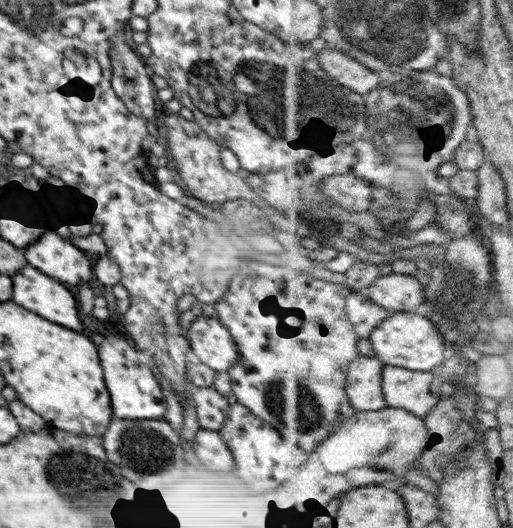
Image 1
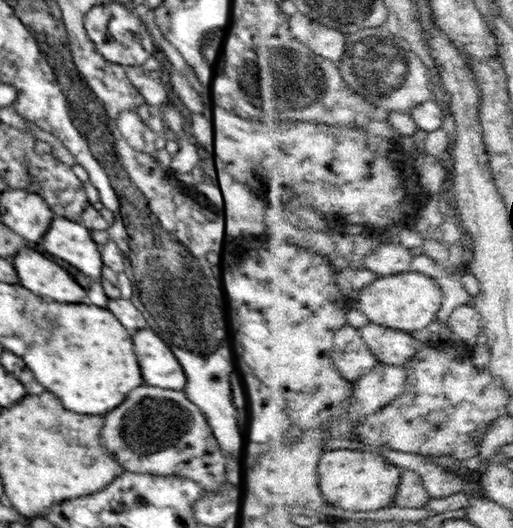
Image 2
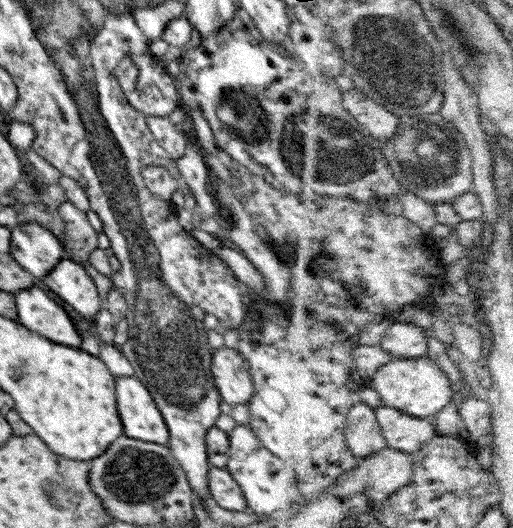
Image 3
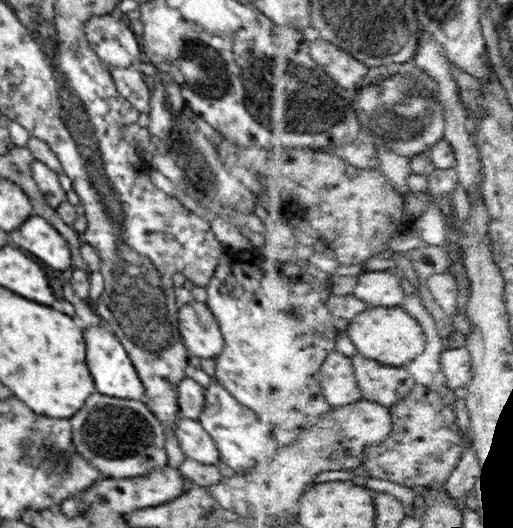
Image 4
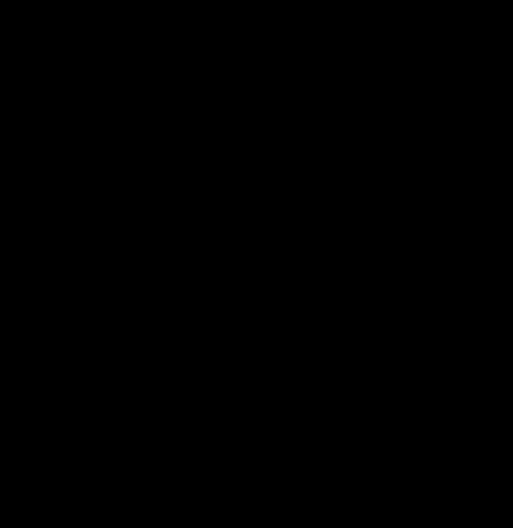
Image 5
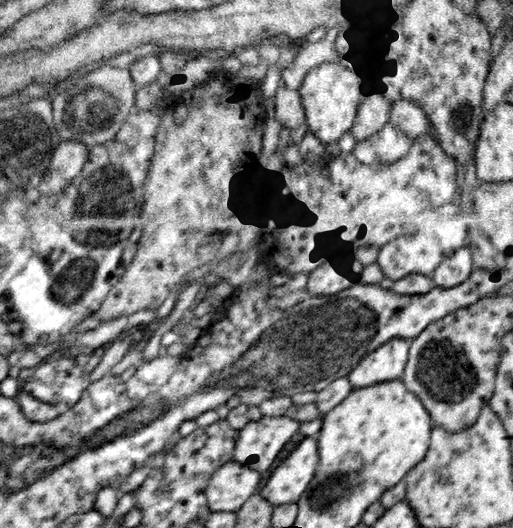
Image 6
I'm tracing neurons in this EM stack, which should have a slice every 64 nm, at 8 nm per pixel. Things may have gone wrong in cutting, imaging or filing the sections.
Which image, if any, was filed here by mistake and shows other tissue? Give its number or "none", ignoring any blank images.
none

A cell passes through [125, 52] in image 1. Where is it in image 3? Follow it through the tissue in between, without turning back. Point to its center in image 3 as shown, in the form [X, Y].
[163, 129]

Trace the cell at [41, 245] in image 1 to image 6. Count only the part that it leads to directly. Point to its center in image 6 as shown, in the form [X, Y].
[258, 442]

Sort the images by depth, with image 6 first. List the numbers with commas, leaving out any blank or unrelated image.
6, 2, 3, 4, 1

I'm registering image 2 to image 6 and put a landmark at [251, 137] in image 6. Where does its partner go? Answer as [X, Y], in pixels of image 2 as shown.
[362, 225]

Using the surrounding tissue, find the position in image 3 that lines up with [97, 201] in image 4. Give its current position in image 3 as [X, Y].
[126, 244]

